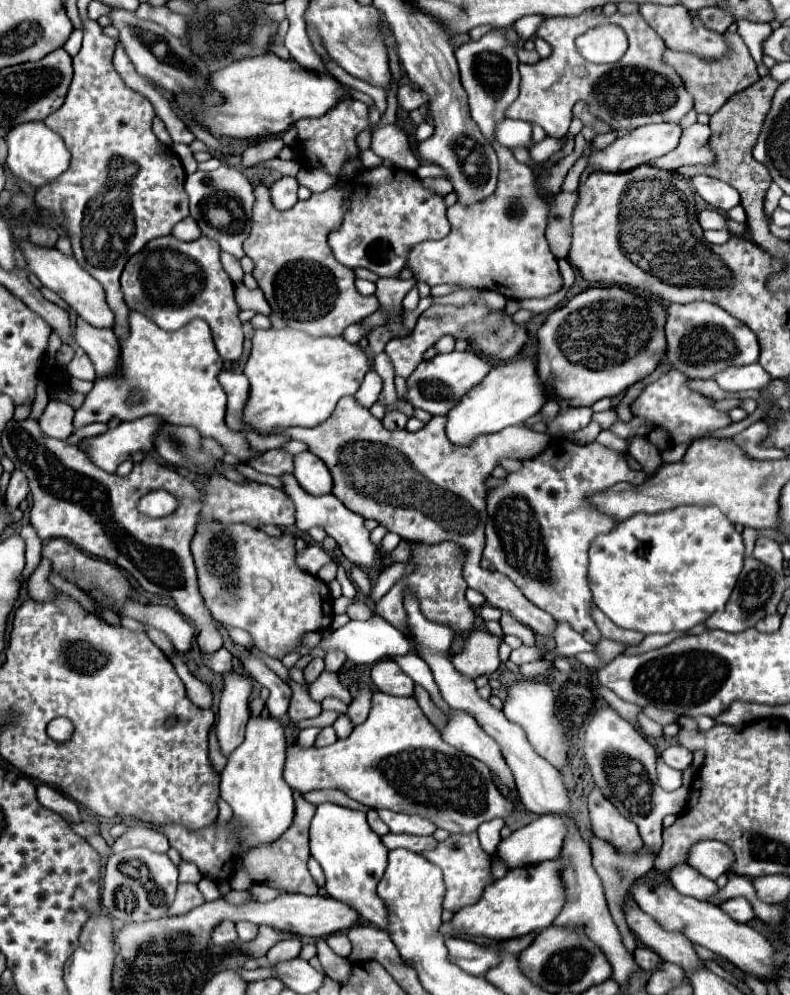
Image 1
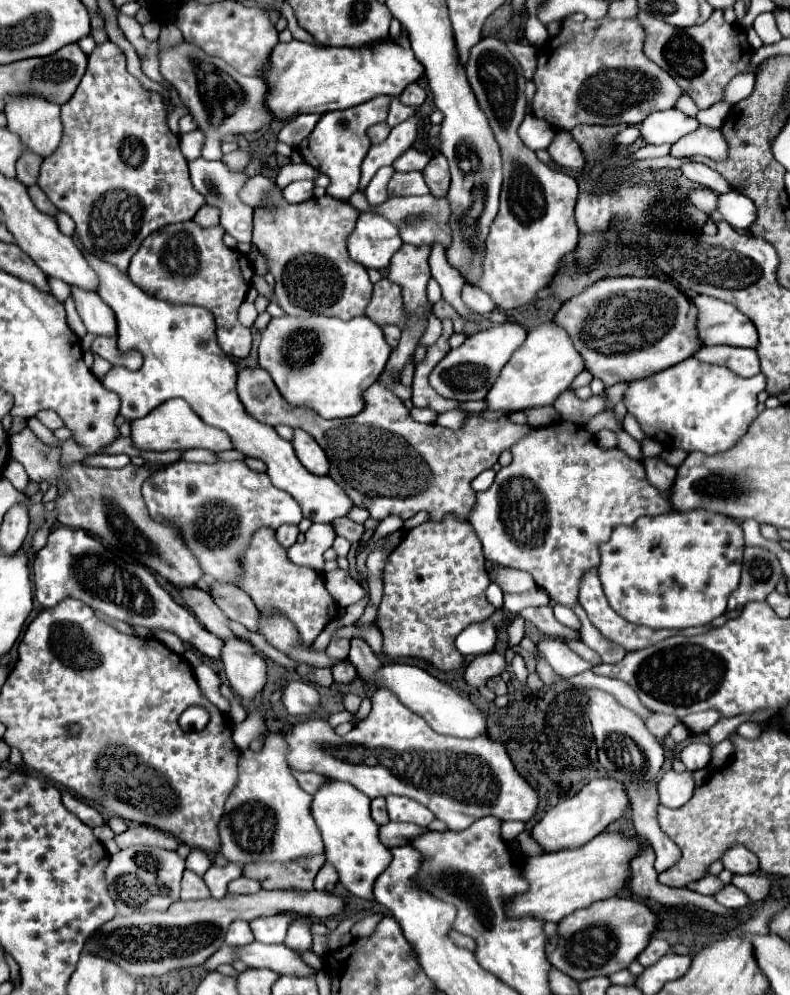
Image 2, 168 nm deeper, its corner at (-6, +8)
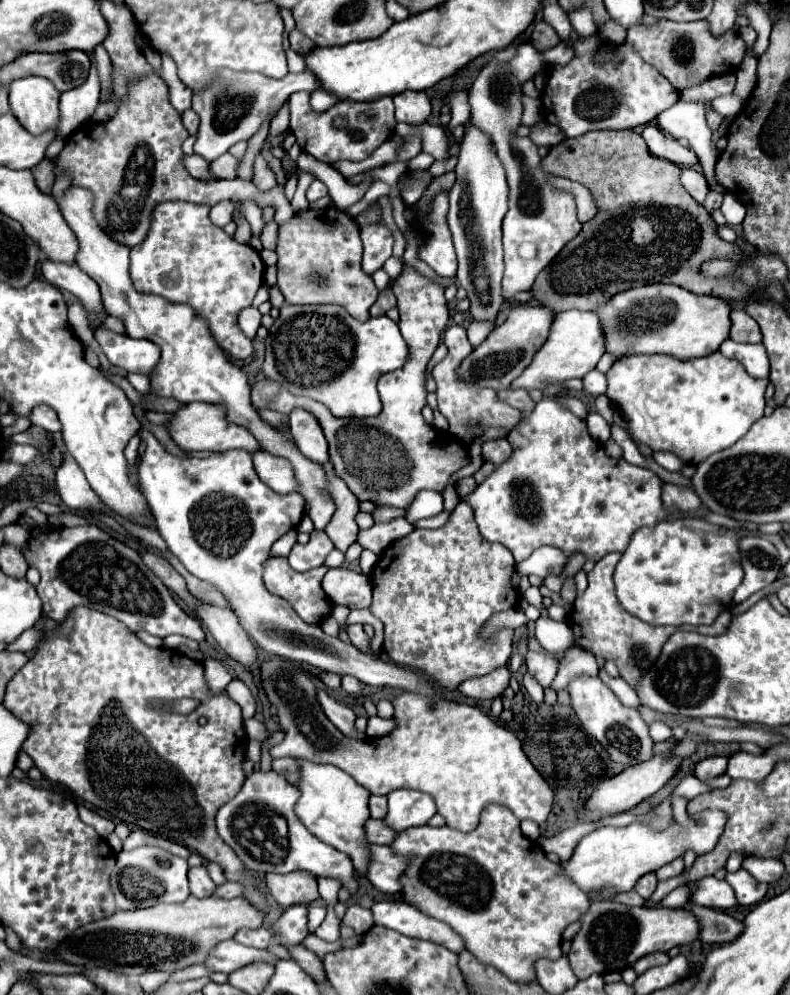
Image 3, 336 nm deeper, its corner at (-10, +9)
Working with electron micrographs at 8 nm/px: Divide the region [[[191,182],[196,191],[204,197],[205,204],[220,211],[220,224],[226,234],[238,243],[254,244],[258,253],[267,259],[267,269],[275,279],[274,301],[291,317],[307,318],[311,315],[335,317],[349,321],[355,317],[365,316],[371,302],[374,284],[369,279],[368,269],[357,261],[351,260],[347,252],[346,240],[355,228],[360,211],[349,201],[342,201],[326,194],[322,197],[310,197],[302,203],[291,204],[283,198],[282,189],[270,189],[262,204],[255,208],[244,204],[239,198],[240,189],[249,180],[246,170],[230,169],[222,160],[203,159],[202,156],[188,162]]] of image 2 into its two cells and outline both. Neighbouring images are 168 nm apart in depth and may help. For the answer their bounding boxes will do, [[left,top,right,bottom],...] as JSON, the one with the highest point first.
[[188,156,254,245],[252,189,374,321]]

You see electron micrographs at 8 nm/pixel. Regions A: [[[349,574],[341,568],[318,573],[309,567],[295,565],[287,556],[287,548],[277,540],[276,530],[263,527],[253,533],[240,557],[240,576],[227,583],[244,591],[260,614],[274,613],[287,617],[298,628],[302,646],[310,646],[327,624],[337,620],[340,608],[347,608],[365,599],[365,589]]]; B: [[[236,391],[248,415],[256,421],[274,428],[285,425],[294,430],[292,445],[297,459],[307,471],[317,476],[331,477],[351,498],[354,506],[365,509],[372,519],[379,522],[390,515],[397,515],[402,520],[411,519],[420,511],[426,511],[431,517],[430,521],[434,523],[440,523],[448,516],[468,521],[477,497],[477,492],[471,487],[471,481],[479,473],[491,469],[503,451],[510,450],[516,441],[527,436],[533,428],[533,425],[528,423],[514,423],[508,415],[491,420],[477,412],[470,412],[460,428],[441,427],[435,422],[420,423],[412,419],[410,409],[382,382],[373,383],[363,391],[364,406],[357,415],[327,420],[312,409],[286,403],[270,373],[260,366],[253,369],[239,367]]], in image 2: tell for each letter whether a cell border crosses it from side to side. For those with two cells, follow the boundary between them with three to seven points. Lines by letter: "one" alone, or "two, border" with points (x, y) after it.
A: two, border (323, 573), (326, 590), (339, 608)
B: two, border (294, 430), (297, 427), (302, 428), (324, 452), (329, 463), (328, 475)

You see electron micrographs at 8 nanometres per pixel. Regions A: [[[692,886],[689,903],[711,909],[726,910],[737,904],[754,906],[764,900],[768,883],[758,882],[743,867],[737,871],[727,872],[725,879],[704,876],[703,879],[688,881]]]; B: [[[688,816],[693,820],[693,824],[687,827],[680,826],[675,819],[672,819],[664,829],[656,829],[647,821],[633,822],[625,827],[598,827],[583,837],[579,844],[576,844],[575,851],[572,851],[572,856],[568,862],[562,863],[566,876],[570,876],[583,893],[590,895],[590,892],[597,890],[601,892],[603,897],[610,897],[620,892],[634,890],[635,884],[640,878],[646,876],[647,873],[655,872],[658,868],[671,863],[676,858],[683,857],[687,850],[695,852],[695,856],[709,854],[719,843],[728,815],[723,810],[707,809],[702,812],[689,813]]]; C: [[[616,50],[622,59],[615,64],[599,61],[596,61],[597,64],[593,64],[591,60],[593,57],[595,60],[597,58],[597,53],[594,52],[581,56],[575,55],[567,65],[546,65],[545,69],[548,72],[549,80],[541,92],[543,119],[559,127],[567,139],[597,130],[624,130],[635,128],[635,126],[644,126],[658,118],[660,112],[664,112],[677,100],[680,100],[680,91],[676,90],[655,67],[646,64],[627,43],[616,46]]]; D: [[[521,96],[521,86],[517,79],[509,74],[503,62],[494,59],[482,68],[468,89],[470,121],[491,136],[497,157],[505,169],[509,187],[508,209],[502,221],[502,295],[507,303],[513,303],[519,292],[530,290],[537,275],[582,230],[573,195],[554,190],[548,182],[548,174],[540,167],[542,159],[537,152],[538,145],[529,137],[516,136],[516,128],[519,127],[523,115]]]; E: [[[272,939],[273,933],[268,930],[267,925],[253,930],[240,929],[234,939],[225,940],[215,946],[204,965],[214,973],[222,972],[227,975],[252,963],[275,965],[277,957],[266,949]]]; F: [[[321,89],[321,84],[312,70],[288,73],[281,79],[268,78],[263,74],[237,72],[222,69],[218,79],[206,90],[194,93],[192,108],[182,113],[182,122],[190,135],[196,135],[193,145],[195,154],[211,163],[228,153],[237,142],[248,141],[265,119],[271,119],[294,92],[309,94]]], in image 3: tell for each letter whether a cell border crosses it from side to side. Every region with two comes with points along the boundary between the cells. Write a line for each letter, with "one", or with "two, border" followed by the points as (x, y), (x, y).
A: two, border (723, 879), (730, 885), (738, 903)
B: one
C: one
D: one
E: two, border (234, 939), (244, 945), (265, 949)
F: two, border (192, 107), (199, 118), (196, 135)

